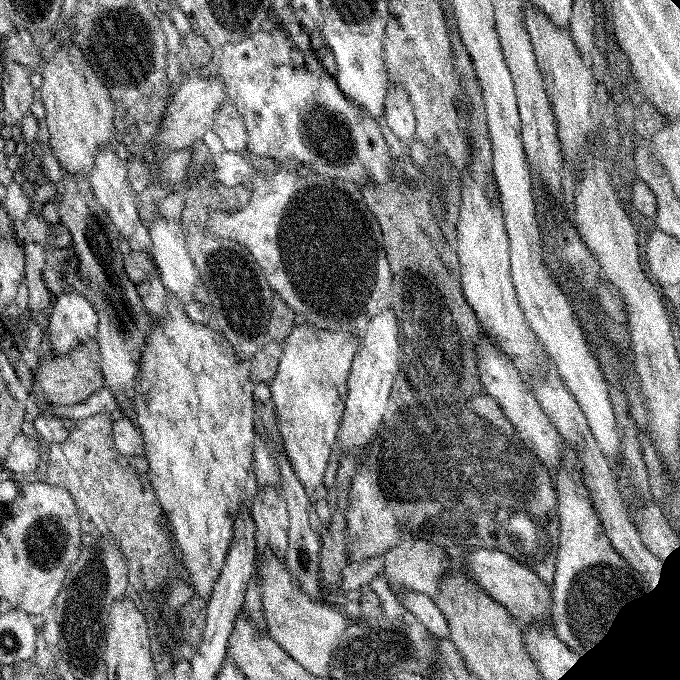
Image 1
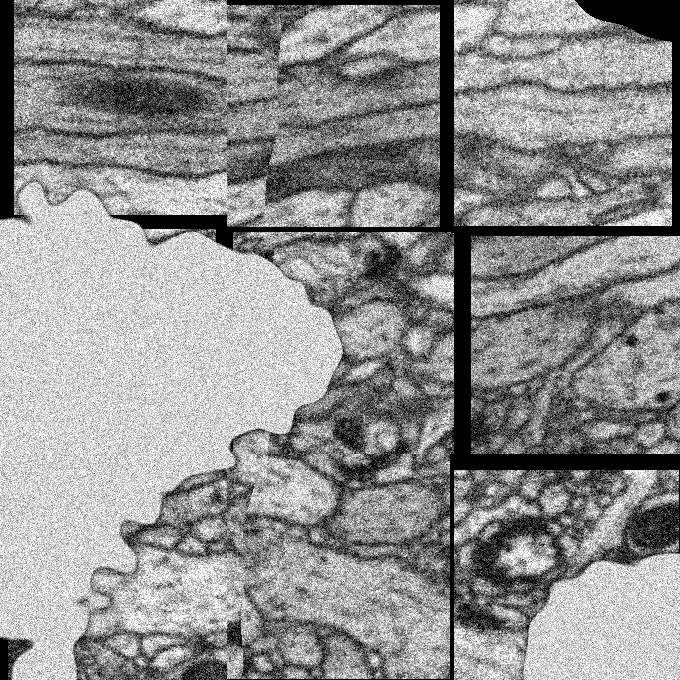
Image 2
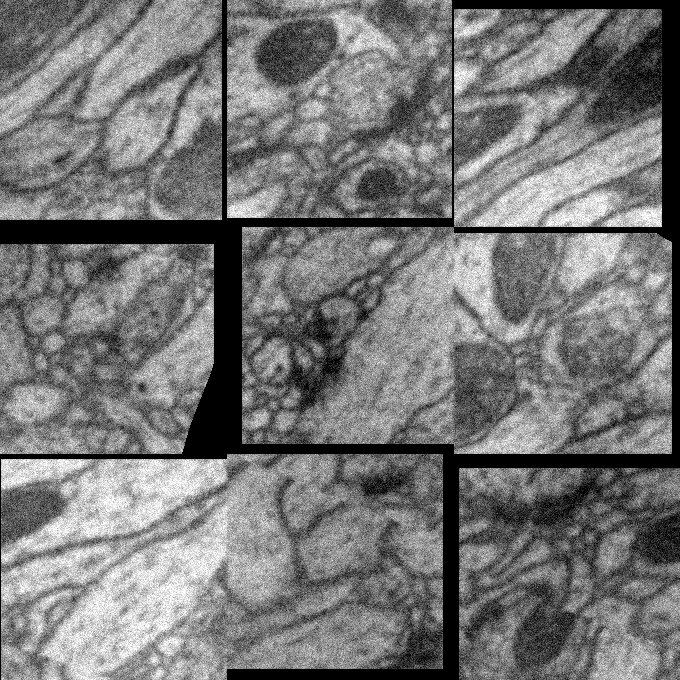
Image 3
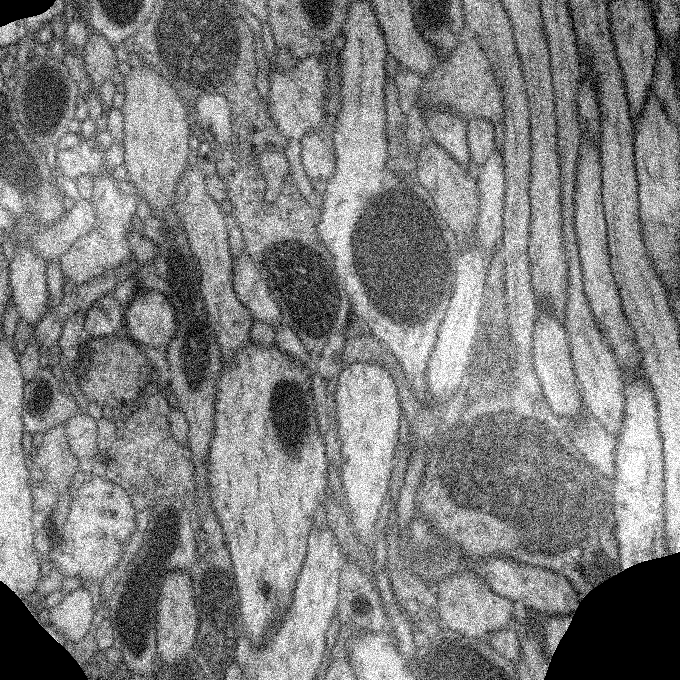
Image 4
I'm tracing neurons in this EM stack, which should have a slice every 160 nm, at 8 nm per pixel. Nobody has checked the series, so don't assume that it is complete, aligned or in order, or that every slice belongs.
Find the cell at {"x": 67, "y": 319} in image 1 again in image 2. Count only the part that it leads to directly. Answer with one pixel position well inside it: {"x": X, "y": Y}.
{"x": 261, "y": 484}

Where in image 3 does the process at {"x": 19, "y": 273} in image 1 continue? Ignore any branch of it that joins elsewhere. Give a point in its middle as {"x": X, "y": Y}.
{"x": 339, "y": 314}

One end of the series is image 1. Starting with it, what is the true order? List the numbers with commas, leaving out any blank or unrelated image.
1, 4, 3, 2

